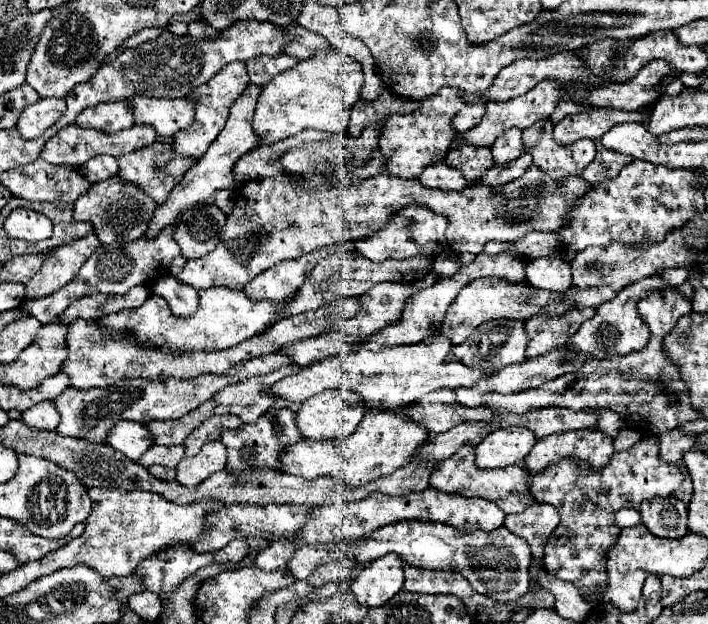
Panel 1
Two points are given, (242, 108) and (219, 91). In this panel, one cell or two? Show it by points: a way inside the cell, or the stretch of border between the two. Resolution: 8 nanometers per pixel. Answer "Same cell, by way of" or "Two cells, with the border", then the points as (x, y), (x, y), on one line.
Two cells, with the border (194, 162), (199, 161), (207, 153), (211, 143), (221, 134), (221, 131), (225, 128), (232, 104), (239, 99), (243, 91), (250, 84)

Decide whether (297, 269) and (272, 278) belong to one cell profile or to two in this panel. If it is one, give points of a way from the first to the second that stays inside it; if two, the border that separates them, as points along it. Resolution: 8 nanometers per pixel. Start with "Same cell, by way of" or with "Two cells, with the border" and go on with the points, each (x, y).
Same cell, by way of (283, 274)

